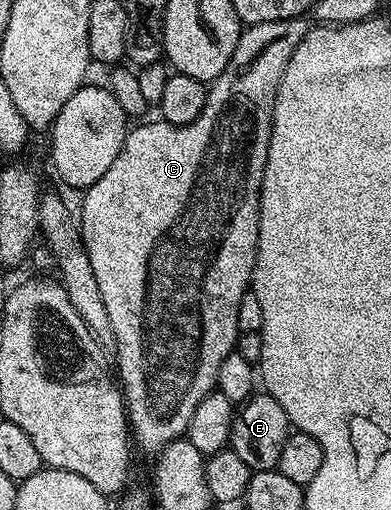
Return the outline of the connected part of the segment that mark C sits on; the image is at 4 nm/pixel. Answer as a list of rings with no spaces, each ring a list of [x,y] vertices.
[[[309,19],[281,20],[280,22],[260,22],[243,27],[240,42],[236,42],[236,50],[232,50],[232,58],[228,66],[215,78],[206,89],[204,110],[200,110],[200,118],[196,122],[188,122],[184,126],[167,124],[165,120],[155,119],[155,124],[142,124],[139,128],[131,127],[126,133],[126,141],[116,154],[116,162],[108,166],[104,178],[100,178],[90,188],[85,189],[82,200],[82,216],[80,212],[80,231],[82,241],[88,254],[88,262],[92,262],[92,274],[96,274],[96,282],[100,286],[100,294],[104,298],[104,307],[108,310],[108,319],[112,321],[112,334],[116,334],[114,352],[118,356],[116,374],[120,379],[120,387],[128,413],[128,424],[133,439],[146,452],[157,454],[174,440],[185,437],[188,422],[192,422],[192,413],[196,406],[209,392],[215,391],[220,374],[220,362],[235,351],[240,335],[236,313],[240,310],[240,298],[250,288],[250,279],[254,273],[256,250],[258,249],[258,211],[260,210],[260,190],[264,178],[264,166],[268,158],[268,146],[274,121],[274,103],[280,90],[280,82],[288,70],[288,62],[292,54],[296,54],[296,46],[305,38],[312,24]]]

